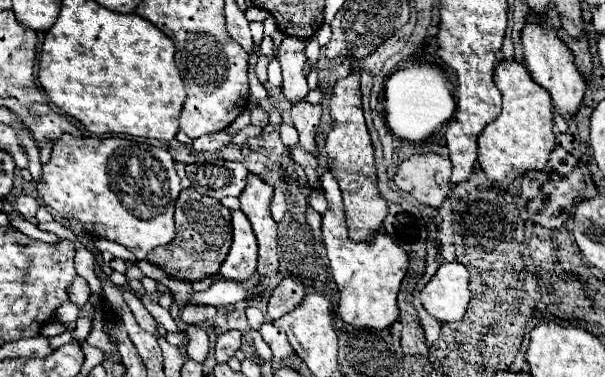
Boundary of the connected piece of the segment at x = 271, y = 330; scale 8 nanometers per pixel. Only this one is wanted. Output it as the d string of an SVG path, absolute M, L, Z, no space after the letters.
M264 321L260 335L264 337L264 341L270 345L272 353L276 359L284 359L288 355L292 355L292 347L284 335L284 331L280 327L276 327L272 321Z

